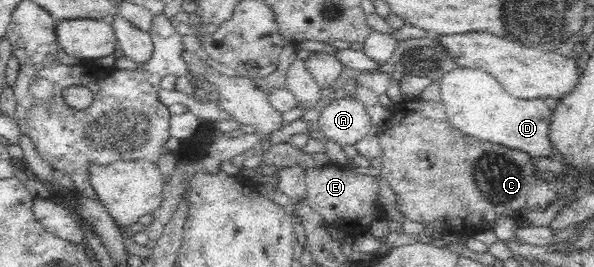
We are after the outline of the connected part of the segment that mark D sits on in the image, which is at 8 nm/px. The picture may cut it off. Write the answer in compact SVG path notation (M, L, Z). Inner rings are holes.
M457 66L444 73L437 82L447 120L464 136L523 151L533 158L559 158L548 140L552 110L544 99L517 99L509 95L490 73L480 69Z

